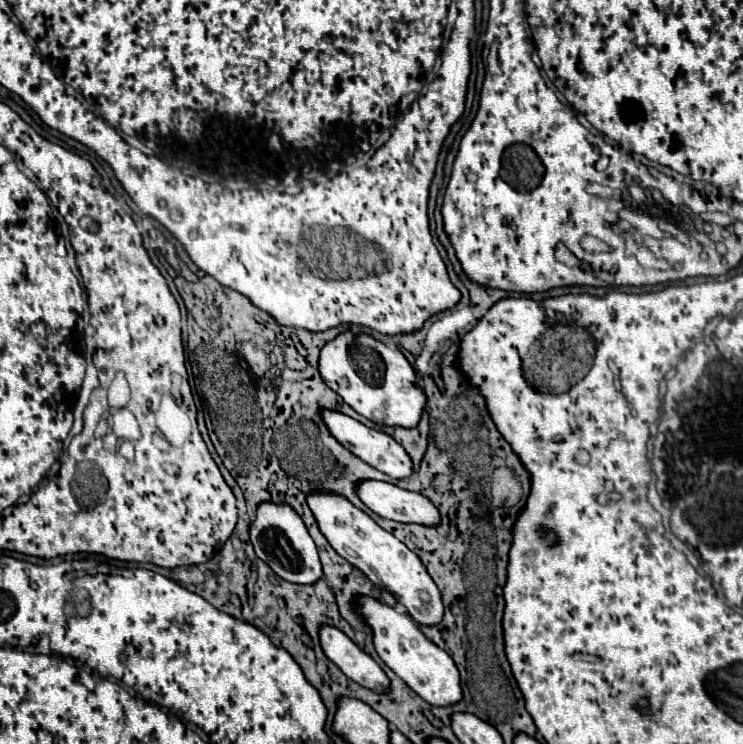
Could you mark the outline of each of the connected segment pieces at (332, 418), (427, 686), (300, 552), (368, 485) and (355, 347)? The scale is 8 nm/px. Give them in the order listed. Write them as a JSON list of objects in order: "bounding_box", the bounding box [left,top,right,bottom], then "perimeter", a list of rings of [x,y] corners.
[{"bounding_box":[322,412,412,480],"perimeter":[[[322,412],[322,416],[324,416],[324,422],[326,422],[328,430],[332,432],[332,436],[338,438],[338,442],[344,448],[348,448],[354,456],[362,458],[366,464],[374,466],[376,470],[380,470],[380,472],[396,478],[396,480],[412,476],[412,460],[406,454],[406,450],[392,436],[388,436],[384,432],[378,432],[378,430],[372,430],[372,428],[360,424],[358,420],[354,420],[350,416],[344,416],[340,412]]]},{"bounding_box":[356,598,462,706],"perimeter":[[[360,598],[356,612],[364,618],[364,622],[374,632],[374,646],[378,656],[384,660],[388,668],[392,668],[422,700],[432,706],[450,706],[462,700],[462,686],[460,686],[460,672],[454,660],[436,644],[432,644],[416,626],[410,616],[398,614],[394,608],[372,600]]]},{"bounding_box":[250,502,322,584],"perimeter":[[[272,502],[260,504],[256,520],[252,522],[250,528],[250,542],[256,550],[256,556],[288,582],[316,584],[322,578],[322,564],[318,558],[316,544],[308,534],[302,518],[288,504],[272,504]]]},{"bounding_box":[356,480,440,526],"perimeter":[[[378,480],[360,482],[356,492],[360,500],[380,518],[404,524],[422,524],[422,526],[440,524],[438,508],[422,494],[402,490],[394,484]]]},{"bounding_box":[320,332,426,428],"perimeter":[[[342,332],[320,352],[320,374],[324,382],[358,414],[378,426],[416,428],[426,408],[426,394],[416,386],[412,364],[394,348],[368,334]]]}]

